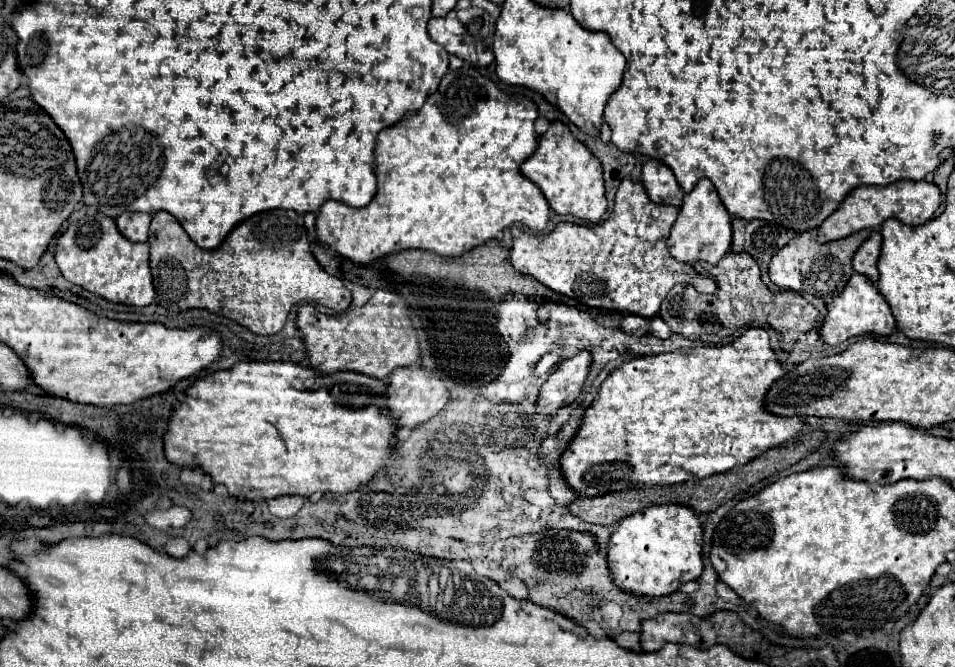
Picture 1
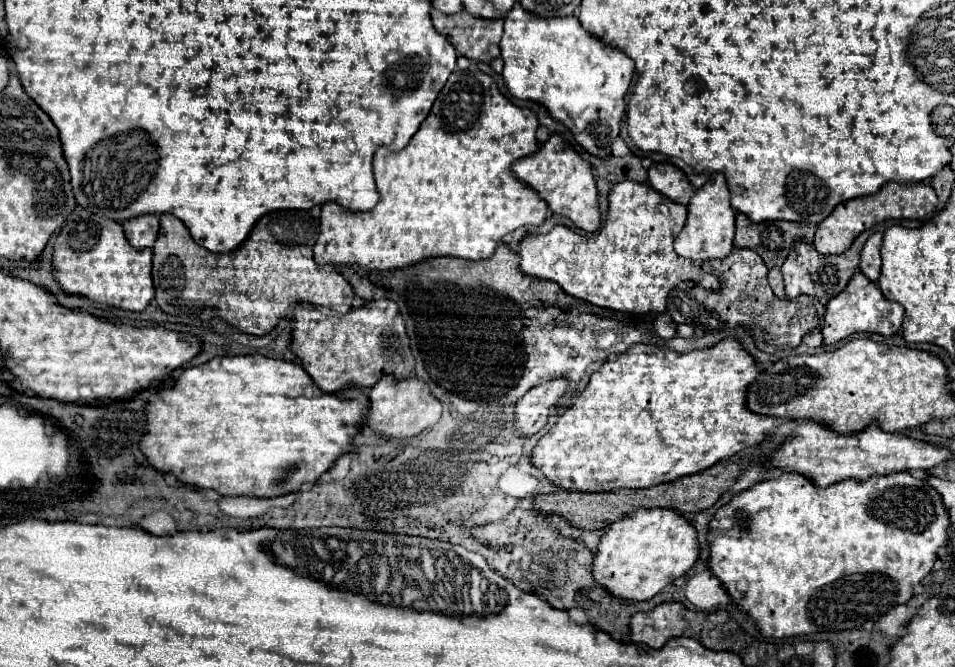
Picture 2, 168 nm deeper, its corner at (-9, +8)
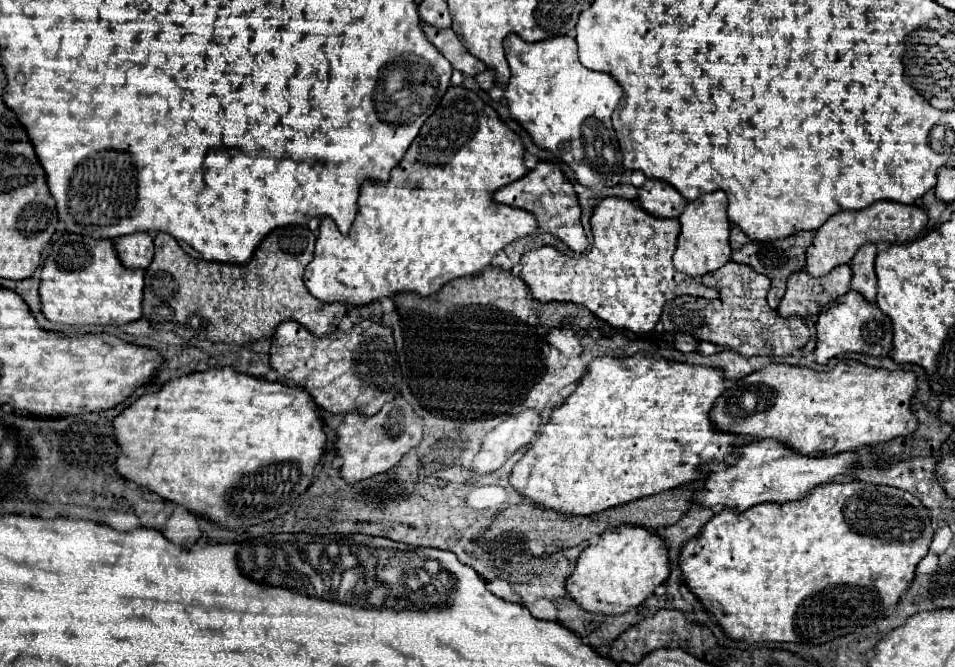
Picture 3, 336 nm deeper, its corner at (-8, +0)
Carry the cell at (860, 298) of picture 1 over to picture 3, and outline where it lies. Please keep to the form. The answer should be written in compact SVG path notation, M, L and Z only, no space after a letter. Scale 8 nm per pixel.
M849 290L843 294L837 304L821 308L817 318L817 348L815 360L827 364L829 358L847 354L847 352L865 352L873 356L887 356L893 350L893 322L883 314L875 304L867 302L859 292Z

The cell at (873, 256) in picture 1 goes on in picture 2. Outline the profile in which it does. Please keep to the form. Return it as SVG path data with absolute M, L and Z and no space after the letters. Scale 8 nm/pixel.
M874 232L868 242L864 244L862 248L862 254L860 254L860 272L876 284L878 276L880 276L880 268L882 268L882 260L880 260L880 244L882 244L882 234L880 232Z

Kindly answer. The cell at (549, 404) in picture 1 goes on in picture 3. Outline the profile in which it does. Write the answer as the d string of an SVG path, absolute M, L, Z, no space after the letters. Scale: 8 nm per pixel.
M535 408L509 416L483 438L481 452L473 460L473 468L481 474L501 468L519 448L531 444L541 430L541 416Z

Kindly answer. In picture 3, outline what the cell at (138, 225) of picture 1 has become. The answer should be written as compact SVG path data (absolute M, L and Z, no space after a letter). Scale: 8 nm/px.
M147 232L119 236L113 244L127 268L147 268L153 260L153 238Z

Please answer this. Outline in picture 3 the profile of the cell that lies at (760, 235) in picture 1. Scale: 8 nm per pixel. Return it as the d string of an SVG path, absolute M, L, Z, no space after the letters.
M731 226L731 248L733 248L733 254L731 258L739 264L749 264L751 268L755 268L757 272L765 274L771 278L771 290L769 290L769 296L767 296L767 302L771 308L777 308L779 306L779 300L783 298L785 294L785 282L787 278L805 268L805 250L807 246L811 244L813 240L813 232L797 232L793 236L787 236L783 240L765 240L765 242L757 242L757 240L751 240L747 238L741 228L737 226Z

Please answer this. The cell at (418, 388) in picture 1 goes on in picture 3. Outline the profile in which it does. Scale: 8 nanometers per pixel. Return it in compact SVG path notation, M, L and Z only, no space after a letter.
M397 396L395 400L387 402L379 414L375 416L363 416L361 412L349 412L343 420L343 424L337 428L337 452L343 456L341 476L351 484L357 480L365 480L369 476L375 476L379 472L387 472L393 468L411 448L415 448L421 442L423 436L423 418L415 414L413 406Z

